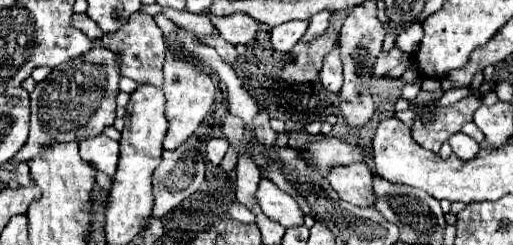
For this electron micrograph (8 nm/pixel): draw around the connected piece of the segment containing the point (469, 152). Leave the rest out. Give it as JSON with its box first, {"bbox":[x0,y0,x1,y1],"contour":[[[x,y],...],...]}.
{"bbox":[449,132,479,160],"contour":[[[463,132],[453,134],[453,138],[449,138],[449,144],[453,148],[453,154],[457,158],[461,158],[461,160],[471,160],[479,152],[479,144],[473,138],[469,138],[467,134],[463,134]]]}

